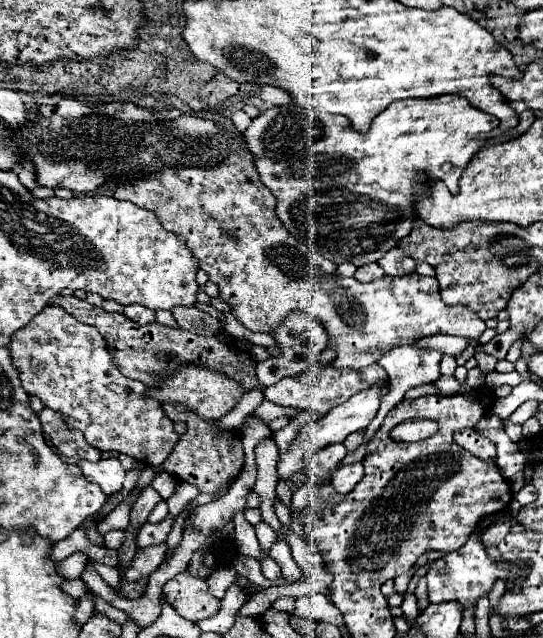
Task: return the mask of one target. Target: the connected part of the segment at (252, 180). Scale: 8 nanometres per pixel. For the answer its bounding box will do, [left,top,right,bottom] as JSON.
[114,139,486,369]

